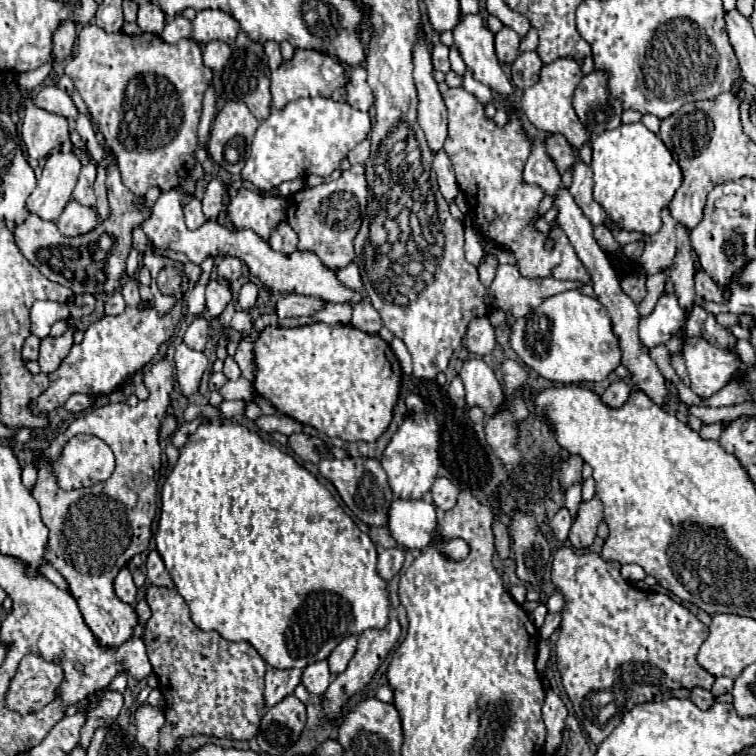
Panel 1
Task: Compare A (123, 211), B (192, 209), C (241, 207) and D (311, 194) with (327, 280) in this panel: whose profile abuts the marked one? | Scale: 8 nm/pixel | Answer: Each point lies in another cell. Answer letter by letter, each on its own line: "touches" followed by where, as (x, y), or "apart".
A: touches (151, 209)
B: touches (186, 225)
C: touches (253, 231)
D: touches (318, 258)

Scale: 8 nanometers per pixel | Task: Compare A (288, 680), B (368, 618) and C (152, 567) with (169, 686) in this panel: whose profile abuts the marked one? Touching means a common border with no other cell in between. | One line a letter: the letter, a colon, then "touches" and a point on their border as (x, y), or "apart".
A: touches (264, 687)
B: touches (216, 630)
C: touches (160, 586)

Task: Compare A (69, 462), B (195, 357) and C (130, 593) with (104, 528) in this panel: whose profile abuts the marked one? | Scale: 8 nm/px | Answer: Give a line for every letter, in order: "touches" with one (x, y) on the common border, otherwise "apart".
A: touches (62, 449)
B: touches (173, 371)
C: touches (114, 589)

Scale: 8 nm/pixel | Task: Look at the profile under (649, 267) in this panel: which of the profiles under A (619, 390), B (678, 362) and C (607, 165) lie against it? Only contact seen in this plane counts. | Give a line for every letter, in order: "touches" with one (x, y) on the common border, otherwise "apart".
A: apart
B: apart
C: touches (660, 220)

